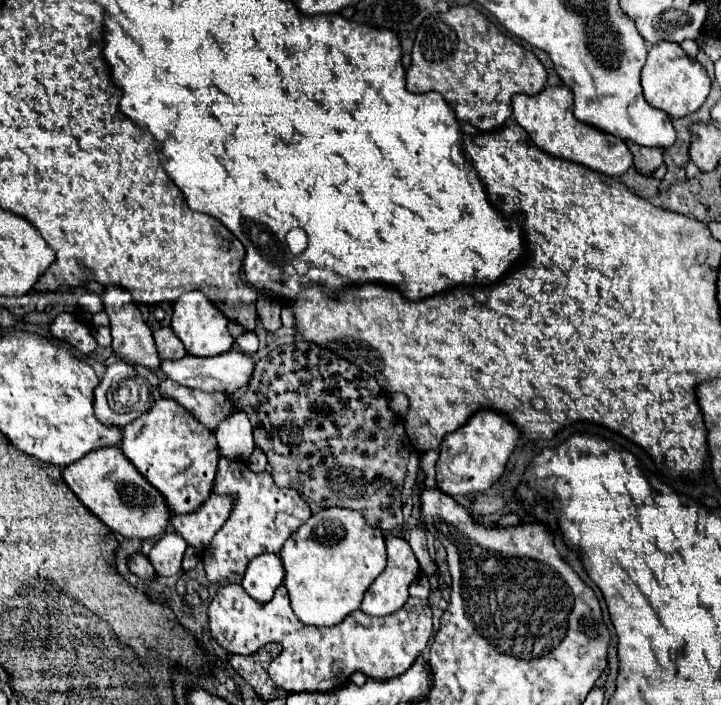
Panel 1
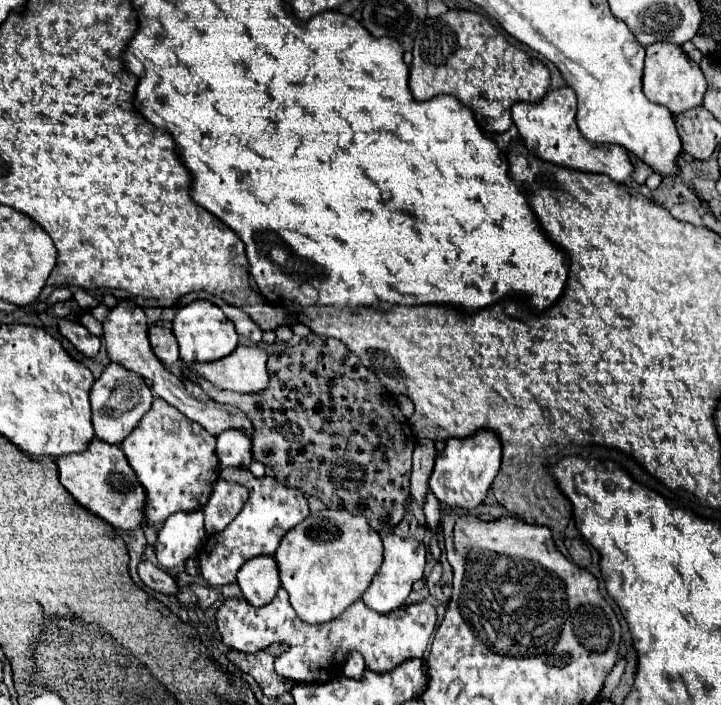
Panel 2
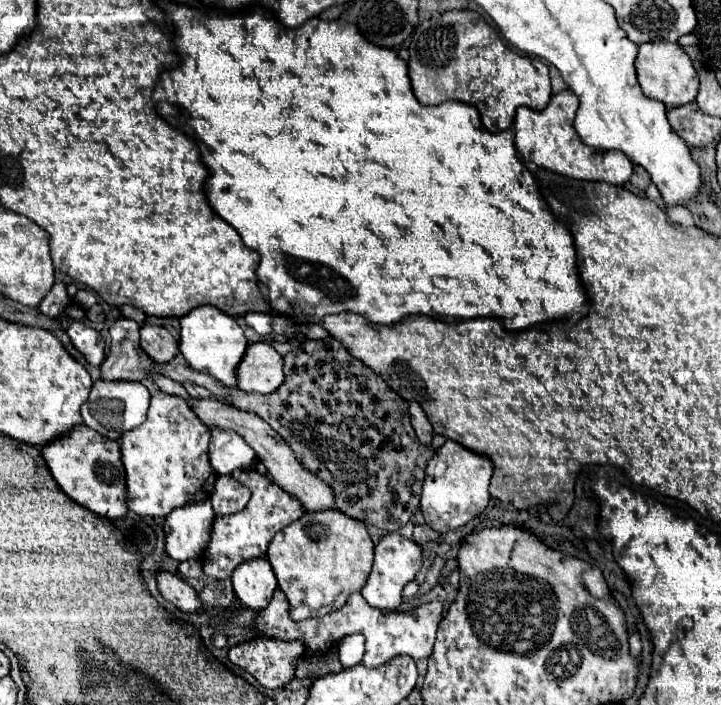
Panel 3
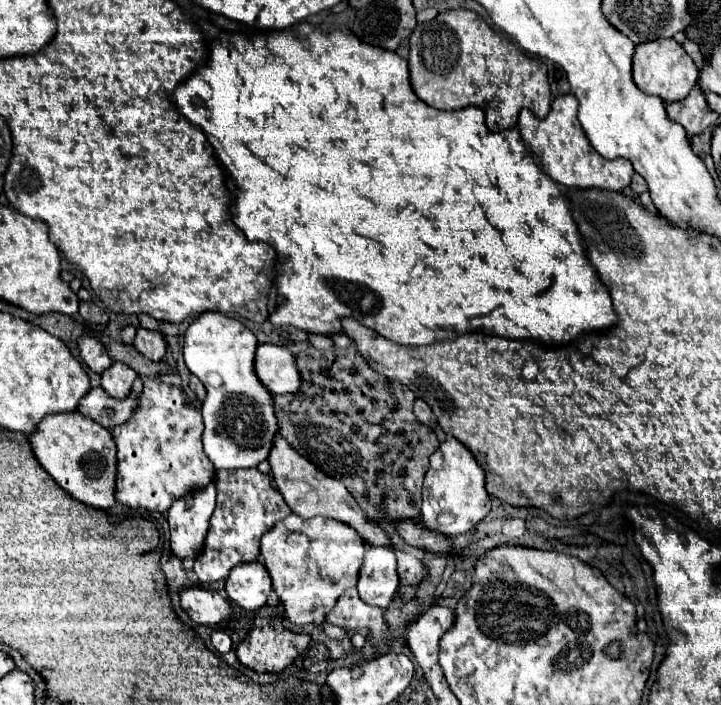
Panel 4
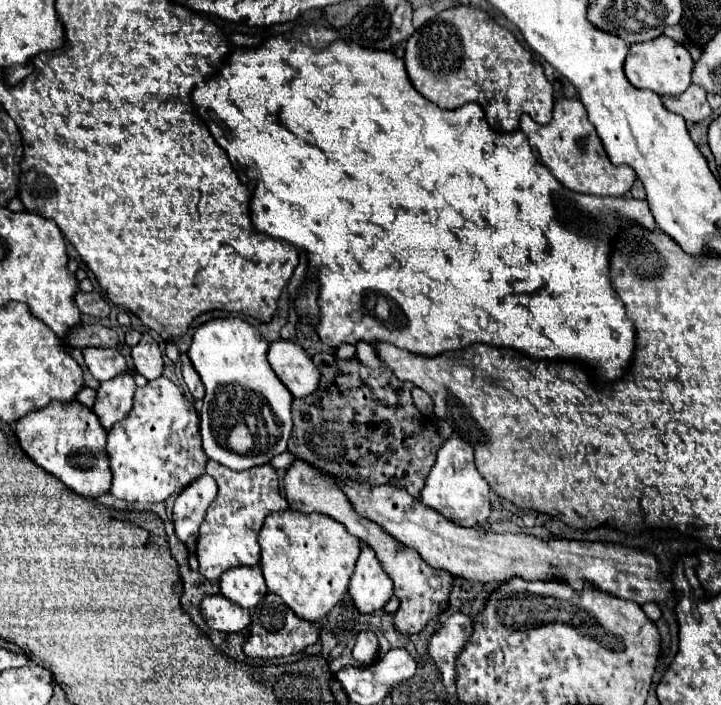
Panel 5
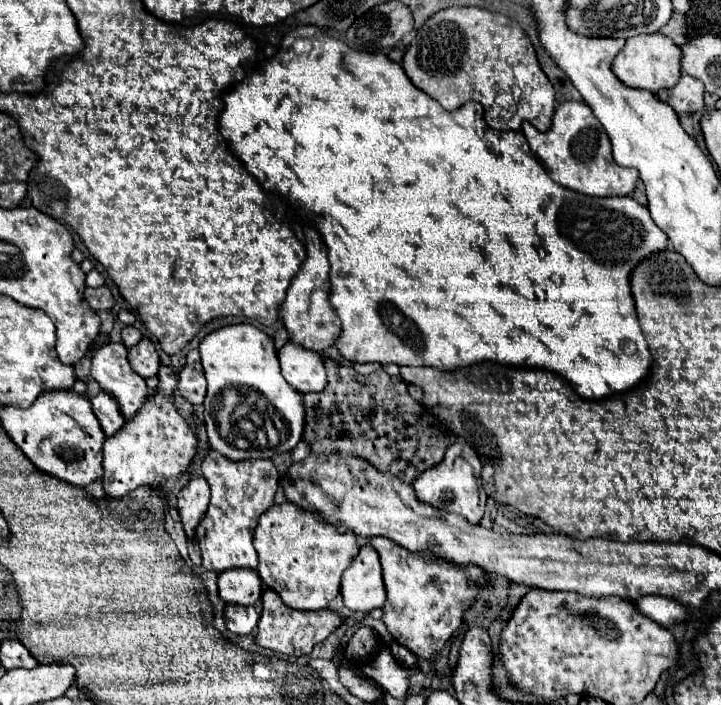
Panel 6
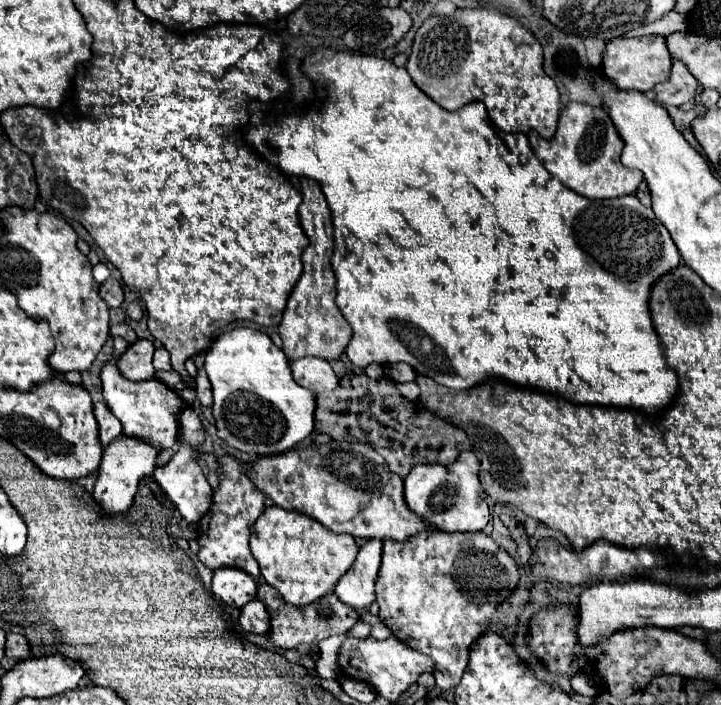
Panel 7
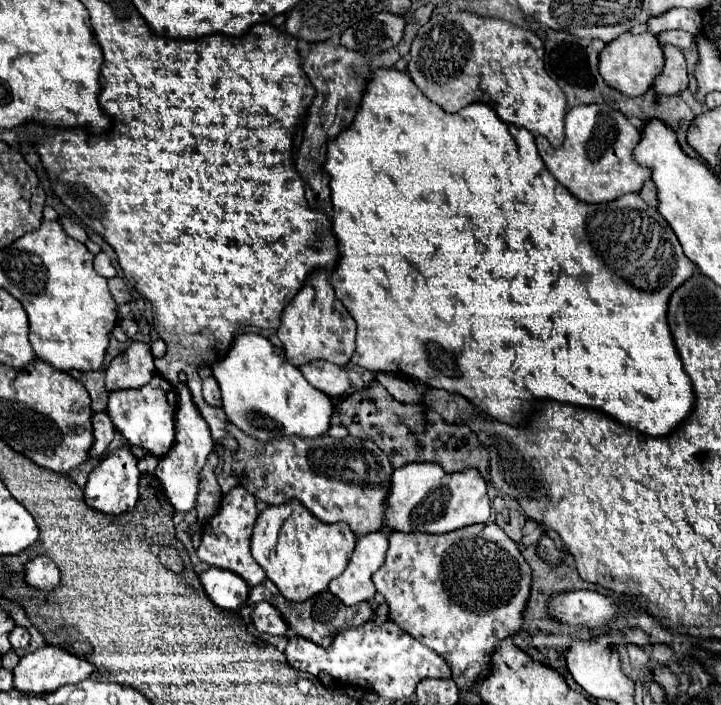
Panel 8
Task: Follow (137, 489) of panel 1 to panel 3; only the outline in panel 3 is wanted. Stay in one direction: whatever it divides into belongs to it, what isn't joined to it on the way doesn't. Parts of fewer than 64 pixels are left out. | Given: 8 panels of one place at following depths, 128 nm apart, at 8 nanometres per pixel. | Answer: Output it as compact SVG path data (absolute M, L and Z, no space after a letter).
M78 426L72 430L72 434L56 440L56 444L48 444L48 448L42 450L42 456L58 486L76 504L110 520L124 518L128 514L126 472L118 442L108 440L102 434L88 430L86 426Z

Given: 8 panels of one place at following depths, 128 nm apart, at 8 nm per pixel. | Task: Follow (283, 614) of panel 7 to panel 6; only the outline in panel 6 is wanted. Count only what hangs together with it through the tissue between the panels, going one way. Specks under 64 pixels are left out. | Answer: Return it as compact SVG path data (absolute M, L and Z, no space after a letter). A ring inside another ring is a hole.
M264 590L262 594L262 614L258 622L258 634L256 634L256 644L274 652L282 654L303 656L312 652L312 648L328 638L338 626L340 626L340 616L330 610L316 610L316 612L300 612L284 606L280 596L272 590ZM292 634L294 634L294 648L292 648Z

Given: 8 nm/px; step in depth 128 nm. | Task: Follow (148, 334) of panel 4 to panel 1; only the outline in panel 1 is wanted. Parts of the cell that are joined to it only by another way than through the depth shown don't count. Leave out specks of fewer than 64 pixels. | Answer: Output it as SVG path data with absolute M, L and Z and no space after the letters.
M158 328L158 330L154 330L154 340L156 340L156 348L158 348L160 358L180 360L182 356L186 356L184 346L180 344L180 338L174 336L172 328Z

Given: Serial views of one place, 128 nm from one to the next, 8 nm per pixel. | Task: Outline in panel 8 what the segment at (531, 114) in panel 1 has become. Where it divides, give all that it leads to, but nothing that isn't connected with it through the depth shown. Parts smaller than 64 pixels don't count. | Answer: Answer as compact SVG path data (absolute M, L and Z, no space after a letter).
M576 106L566 112L566 136L560 148L552 148L544 136L536 136L540 158L554 174L554 178L578 200L588 204L612 202L624 194L640 192L642 184L650 178L648 168L632 160L632 150L640 140L640 130L628 118L610 106Z

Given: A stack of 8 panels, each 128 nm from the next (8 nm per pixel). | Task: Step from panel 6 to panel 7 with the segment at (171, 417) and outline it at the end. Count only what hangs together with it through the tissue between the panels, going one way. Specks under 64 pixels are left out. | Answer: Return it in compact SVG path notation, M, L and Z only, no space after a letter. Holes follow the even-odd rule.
M166 348L156 350L156 354L154 354L154 368L160 368L160 370L172 370L170 354L168 354ZM118 436L104 448L98 480L94 484L94 498L96 502L106 510L106 512L126 512L132 504L132 498L136 494L138 482L144 476L152 476L156 470L156 460L158 460L160 450L152 448L152 444L144 444L144 440L136 440L130 436Z

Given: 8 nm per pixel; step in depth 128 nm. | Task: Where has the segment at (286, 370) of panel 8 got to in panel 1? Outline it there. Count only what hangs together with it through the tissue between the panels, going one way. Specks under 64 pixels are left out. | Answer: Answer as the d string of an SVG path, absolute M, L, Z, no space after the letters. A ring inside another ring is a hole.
M198 290L184 292L174 304L172 304L172 330L182 340L184 348L192 356L218 356L232 348L234 340L228 334L228 318L216 310L216 306ZM232 412L216 428L220 454L230 460L246 460L254 450L253 427L244 412Z

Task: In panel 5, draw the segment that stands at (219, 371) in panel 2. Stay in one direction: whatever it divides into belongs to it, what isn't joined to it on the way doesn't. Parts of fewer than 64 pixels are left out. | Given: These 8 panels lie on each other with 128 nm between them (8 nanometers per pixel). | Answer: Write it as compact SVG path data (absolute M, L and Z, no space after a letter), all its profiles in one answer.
M276 340L268 350L268 364L294 398L304 398L318 388L320 374L310 354L296 342Z

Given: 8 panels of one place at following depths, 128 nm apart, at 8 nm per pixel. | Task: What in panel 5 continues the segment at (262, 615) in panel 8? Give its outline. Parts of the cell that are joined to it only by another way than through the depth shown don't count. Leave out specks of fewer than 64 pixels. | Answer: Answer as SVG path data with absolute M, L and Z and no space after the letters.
M220 594L202 598L198 610L204 622L220 632L242 632L250 624L250 612L228 602L228 598Z

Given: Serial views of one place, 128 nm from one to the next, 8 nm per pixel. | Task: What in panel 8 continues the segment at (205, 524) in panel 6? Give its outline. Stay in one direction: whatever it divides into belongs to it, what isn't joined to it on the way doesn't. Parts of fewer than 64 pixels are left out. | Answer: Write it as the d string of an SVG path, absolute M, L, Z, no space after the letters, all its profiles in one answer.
M240 484L234 486L228 494L222 496L218 512L206 522L204 532L202 532L202 542L196 550L198 558L202 562L206 562L208 566L236 572L250 586L260 584L266 578L266 574L250 554L250 536L252 536L252 526L256 522L256 516L258 516L256 498L248 490L244 490L244 486L240 486Z

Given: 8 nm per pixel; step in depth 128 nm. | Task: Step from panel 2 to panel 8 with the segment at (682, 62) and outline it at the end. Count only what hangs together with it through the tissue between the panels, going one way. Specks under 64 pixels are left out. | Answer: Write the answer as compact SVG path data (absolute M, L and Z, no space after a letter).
M622 34L616 40L608 42L600 52L600 74L608 86L620 90L626 96L642 96L652 88L656 76L664 68L664 50L660 40L654 34Z

